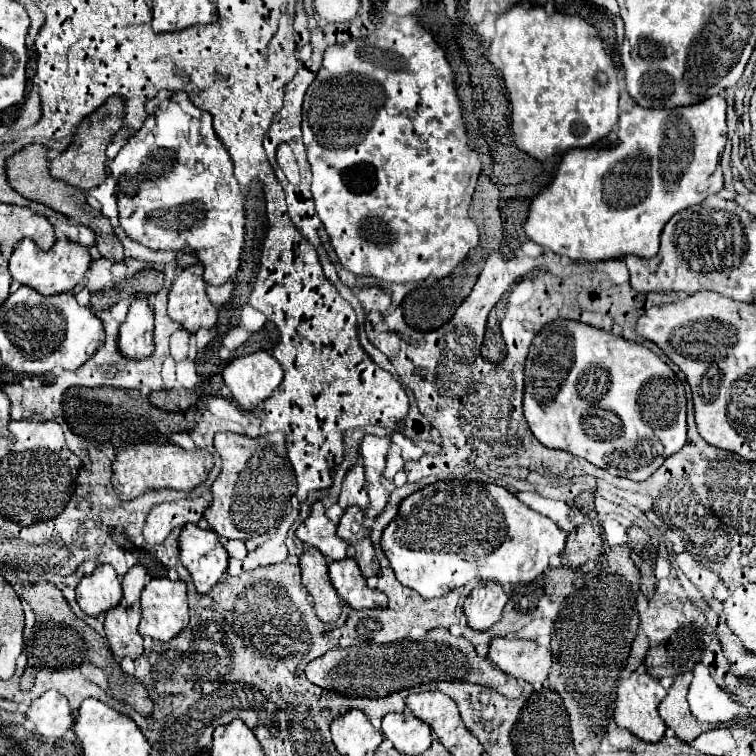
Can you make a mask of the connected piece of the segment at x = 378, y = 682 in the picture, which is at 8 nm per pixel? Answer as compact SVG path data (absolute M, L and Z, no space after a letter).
M435 628L417 641L405 639L405 641L395 641L395 643L387 643L387 645L355 645L355 647L347 647L347 649L331 649L323 657L309 661L305 667L305 675L313 685L319 685L327 691L335 691L343 697L379 699L379 697L387 697L387 695L393 695L399 691L417 691L417 683L419 683L419 689L421 689L421 683L425 683L427 689L433 689L433 685L437 685L437 681L455 681L455 679L495 689L509 699L519 697L521 695L519 681L515 677L509 677L501 669L497 669L497 665L493 665L489 661L489 657L477 655L475 647L461 647L467 643L471 643L471 641L467 641L465 637L455 637L445 628Z

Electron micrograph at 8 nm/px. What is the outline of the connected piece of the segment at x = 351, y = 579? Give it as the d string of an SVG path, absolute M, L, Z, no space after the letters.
M347 557L343 561L331 561L329 577L331 577L333 587L341 595L341 599L345 599L353 609L385 607L389 603L389 599L383 591L367 587L357 561L351 557Z

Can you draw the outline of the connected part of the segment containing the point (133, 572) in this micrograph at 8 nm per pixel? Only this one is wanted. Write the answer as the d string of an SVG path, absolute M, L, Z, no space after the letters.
M135 565L123 575L121 583L123 583L123 599L127 601L127 605L135 605L147 583L147 571L141 565Z

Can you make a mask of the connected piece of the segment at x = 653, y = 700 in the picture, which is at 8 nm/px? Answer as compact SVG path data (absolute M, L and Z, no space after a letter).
M633 671L631 677L621 679L617 685L617 697L615 697L615 711L613 711L613 719L619 727L629 729L633 735L637 735L643 741L659 741L665 733L665 723L657 713L657 705L661 703L661 699L667 695L667 691L661 687L659 679L651 677L649 673L639 673Z

